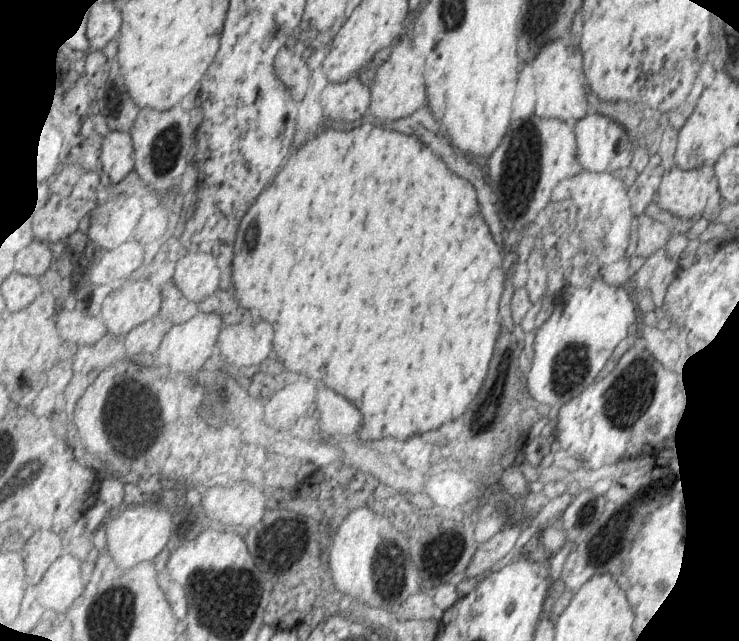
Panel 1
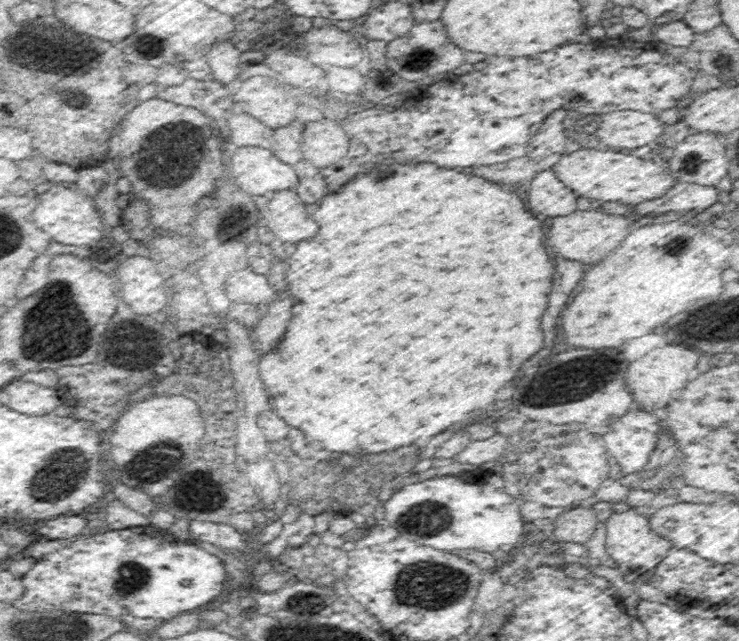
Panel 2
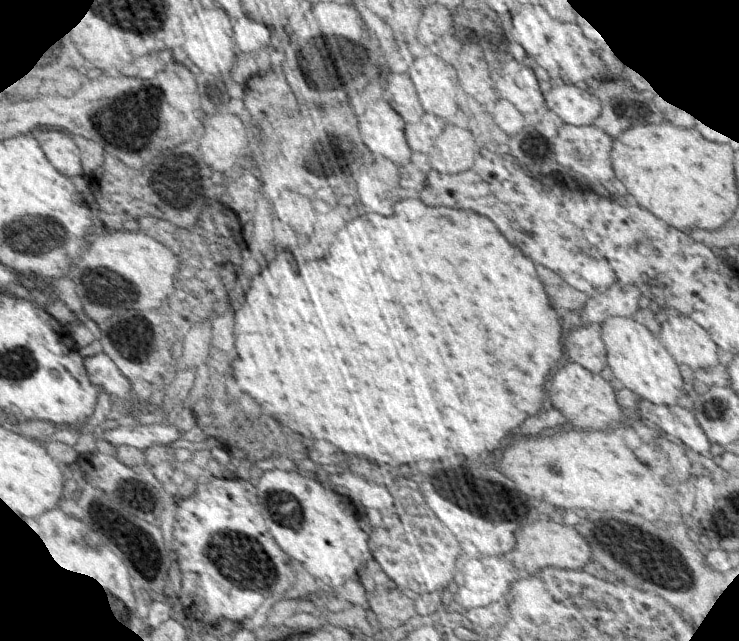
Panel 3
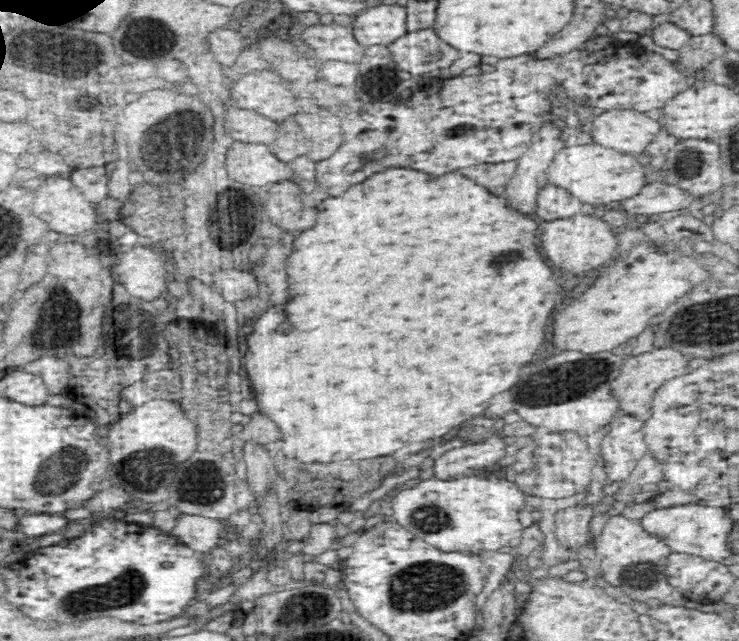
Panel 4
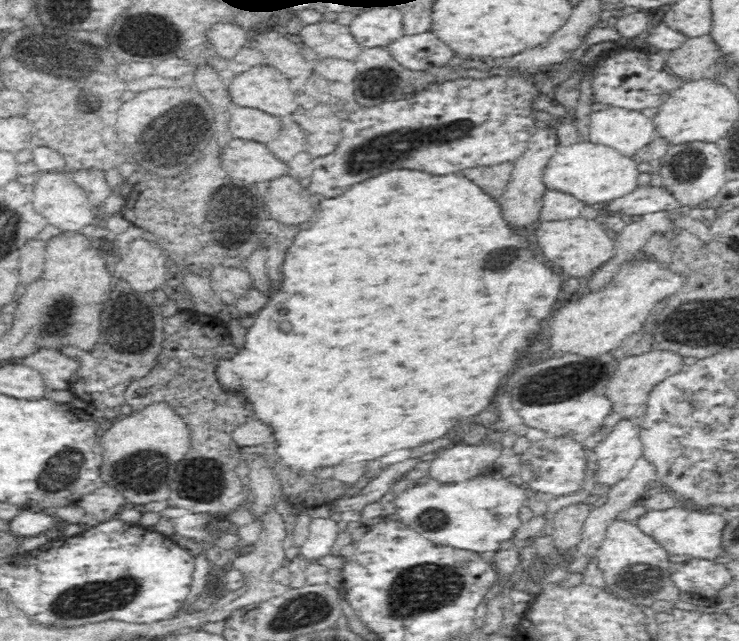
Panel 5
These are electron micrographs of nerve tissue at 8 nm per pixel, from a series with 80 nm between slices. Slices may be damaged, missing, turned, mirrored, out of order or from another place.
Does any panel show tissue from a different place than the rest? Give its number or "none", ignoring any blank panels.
none

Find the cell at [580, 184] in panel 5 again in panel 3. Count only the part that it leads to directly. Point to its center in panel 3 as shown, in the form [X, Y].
[639, 360]

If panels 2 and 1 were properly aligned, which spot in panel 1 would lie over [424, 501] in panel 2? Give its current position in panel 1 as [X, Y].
[554, 360]

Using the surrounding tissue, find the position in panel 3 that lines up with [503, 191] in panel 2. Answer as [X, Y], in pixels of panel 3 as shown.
[555, 309]

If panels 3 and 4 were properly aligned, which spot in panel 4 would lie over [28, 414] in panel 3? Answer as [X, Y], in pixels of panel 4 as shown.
[171, 614]

